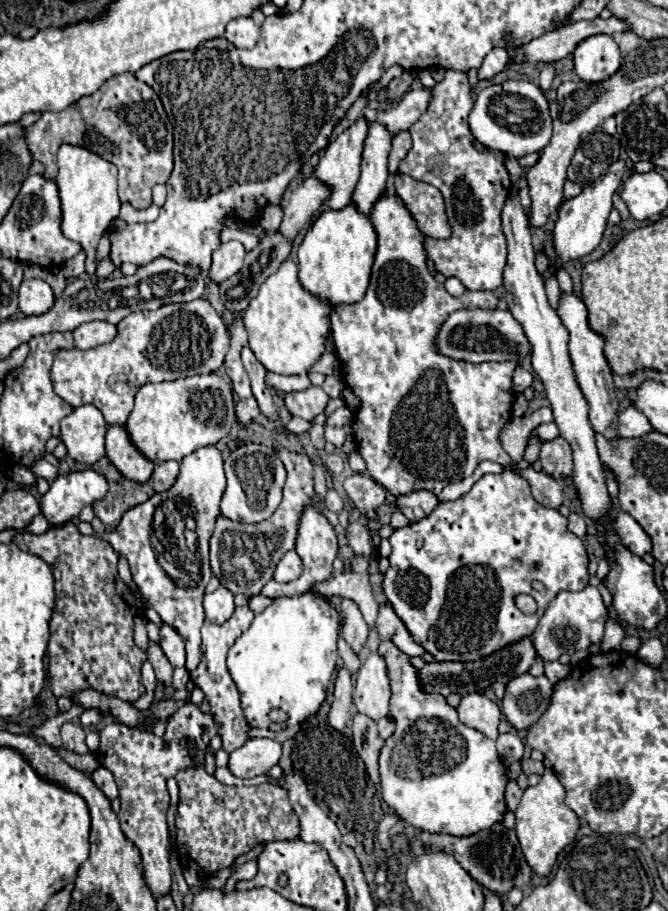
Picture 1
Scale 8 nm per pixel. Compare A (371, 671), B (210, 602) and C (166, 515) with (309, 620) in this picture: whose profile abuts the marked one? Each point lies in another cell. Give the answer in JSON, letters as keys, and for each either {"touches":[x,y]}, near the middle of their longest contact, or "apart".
{"A":"apart","B":"apart","C":"apart"}

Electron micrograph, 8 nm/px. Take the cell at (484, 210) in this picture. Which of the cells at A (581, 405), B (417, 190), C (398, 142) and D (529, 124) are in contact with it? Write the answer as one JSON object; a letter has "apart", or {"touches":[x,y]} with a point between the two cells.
{"A":{"touches":[505,240]},"B":{"touches":[443,205]},"C":{"touches":[406,153]},"D":{"touches":[468,120]}}

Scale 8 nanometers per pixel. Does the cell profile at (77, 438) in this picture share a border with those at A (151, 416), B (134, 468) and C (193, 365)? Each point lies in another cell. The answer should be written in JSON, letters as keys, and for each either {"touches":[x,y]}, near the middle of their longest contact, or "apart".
{"A":"apart","B":{"touches":[104,440]},"C":{"touches":[97,409]}}

